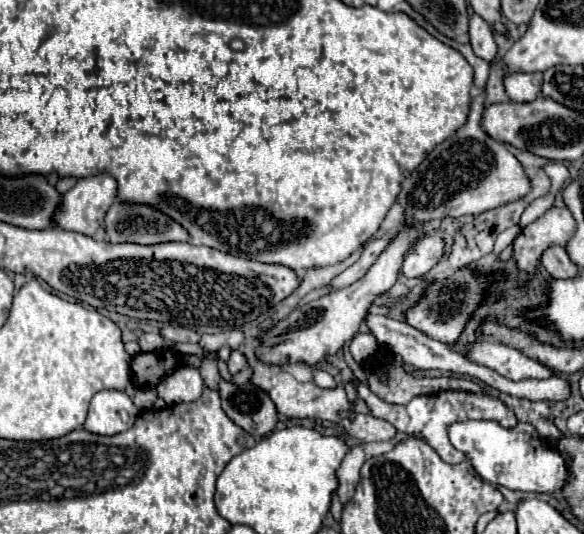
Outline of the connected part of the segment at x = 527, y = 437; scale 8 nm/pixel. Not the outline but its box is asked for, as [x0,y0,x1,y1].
[448,420,568,494]

